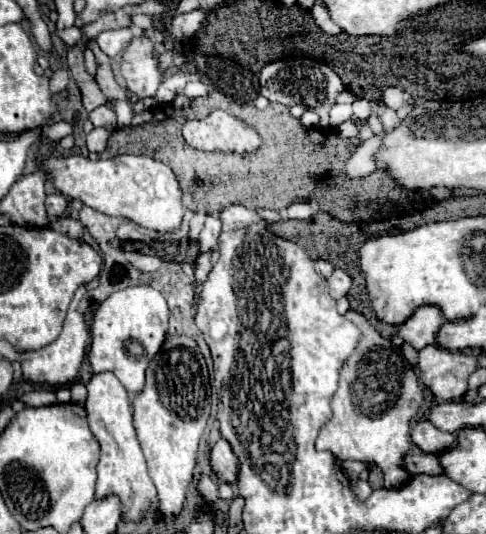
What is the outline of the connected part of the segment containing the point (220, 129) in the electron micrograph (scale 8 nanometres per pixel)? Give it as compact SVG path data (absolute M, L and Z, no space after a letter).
M213 110L199 120L187 120L183 126L185 140L199 150L229 150L229 152L253 152L261 146L261 136L243 120Z

